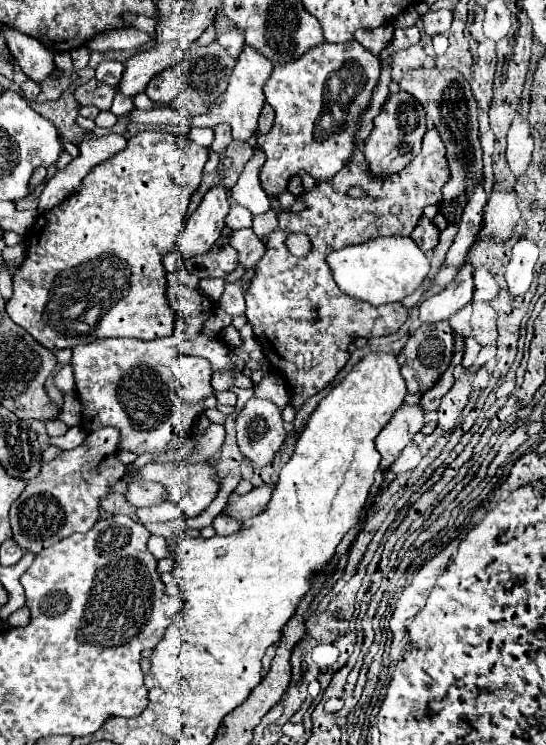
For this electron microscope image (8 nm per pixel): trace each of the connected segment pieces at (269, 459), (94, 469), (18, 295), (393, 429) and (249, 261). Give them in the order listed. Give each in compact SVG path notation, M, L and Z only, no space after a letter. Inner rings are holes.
M251 397L237 415L237 445L243 453L243 457L247 461L251 461L253 471L259 471L273 463L275 453L281 449L283 441L287 439L285 435L287 435L287 431L285 431L285 423L281 419L281 411L267 399Z
M101 427L97 431L91 431L79 447L61 451L51 463L43 465L39 475L27 483L25 493L19 495L19 499L11 505L9 515L11 515L15 543L19 543L25 551L41 553L43 549L51 547L53 543L57 543L73 533L89 531L99 519L99 499L109 491L107 483L115 483L125 475L125 465L117 457L119 443L121 443L121 435L115 427Z
M139 131L135 137L131 137L127 141L127 147L123 151L119 151L111 159L95 165L87 173L87 177L81 181L81 187L75 193L71 193L63 203L59 203L51 211L41 213L37 217L37 221L33 223L33 227L25 233L27 253L25 253L25 261L23 261L21 269L13 275L13 297L7 303L7 315L17 325L21 325L27 333L31 333L43 347L47 347L51 351L59 351L65 347L73 349L77 345L87 345L93 339L105 339L105 337L159 339L159 337L171 335L175 313L171 313L167 299L165 299L165 275L167 275L167 271L163 269L161 259L163 259L163 255L167 255L169 251L175 249L175 239L185 225L187 207L189 207L191 195L197 191L197 187L201 183L201 175L203 175L203 167L205 167L207 159L209 159L207 147L201 147L195 143L185 143L179 135L175 135L171 131Z
M403 403L395 411L387 427L383 427L383 433L379 433L377 437L377 449L383 453L383 461L381 461L383 469L387 469L399 457L399 453L411 443L413 435L421 431L421 427L425 425L423 417L425 411L419 403L417 405Z
M237 229L231 233L229 241L231 247L239 253L239 263L245 267L255 267L265 253L265 245L253 233L253 229Z

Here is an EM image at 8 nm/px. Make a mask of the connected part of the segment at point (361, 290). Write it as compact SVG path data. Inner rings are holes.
M379 237L375 241L349 245L341 251L329 253L327 263L341 293L375 307L403 301L421 287L429 273L429 259L411 237Z

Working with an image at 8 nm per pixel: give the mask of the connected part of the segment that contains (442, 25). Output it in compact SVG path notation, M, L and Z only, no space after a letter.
M437 9L423 15L423 31L427 35L447 33L451 29L451 23L453 23L453 11L447 11L447 9Z

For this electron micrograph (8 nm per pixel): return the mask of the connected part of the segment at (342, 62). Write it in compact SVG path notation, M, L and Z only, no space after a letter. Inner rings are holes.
M357 41L347 43L321 43L315 49L309 49L299 61L291 61L289 65L275 65L267 85L265 85L265 99L275 111L275 121L269 133L259 135L257 143L261 151L267 155L265 165L259 171L261 187L267 195L279 195L287 189L289 177L299 173L299 169L307 171L313 179L321 181L333 177L351 157L353 151L353 131L357 129L359 113L367 107L371 99L371 91L379 81L381 61L371 51L367 51ZM327 113L337 125L327 125Z

